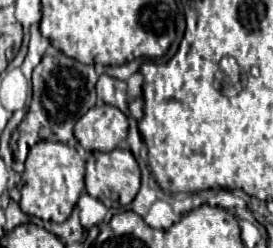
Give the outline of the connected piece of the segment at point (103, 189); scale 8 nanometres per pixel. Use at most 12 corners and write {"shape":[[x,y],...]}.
{"shape":[[130,150],[92,152],[86,192],[108,208],[128,206],[140,188]]}

